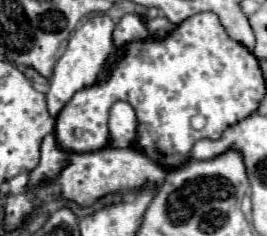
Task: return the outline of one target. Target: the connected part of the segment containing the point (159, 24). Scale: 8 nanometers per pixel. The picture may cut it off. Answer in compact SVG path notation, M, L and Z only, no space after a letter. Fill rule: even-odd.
M157 16L157 18L145 18L145 26L149 30L151 38L163 38L165 34L175 30L175 24L171 24L167 18Z

